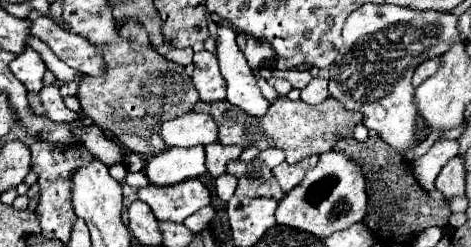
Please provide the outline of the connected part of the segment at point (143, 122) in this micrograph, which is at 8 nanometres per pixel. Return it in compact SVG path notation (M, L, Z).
M120 19L116 21L116 31L120 33L120 41L112 45L96 45L106 61L104 73L100 77L80 75L76 97L82 113L92 119L94 125L102 131L112 131L122 145L146 159L152 153L166 149L162 137L158 137L158 131L154 129L164 123L164 119L190 113L200 97L192 79L184 73L184 67L170 63L164 55L160 55L138 21Z

